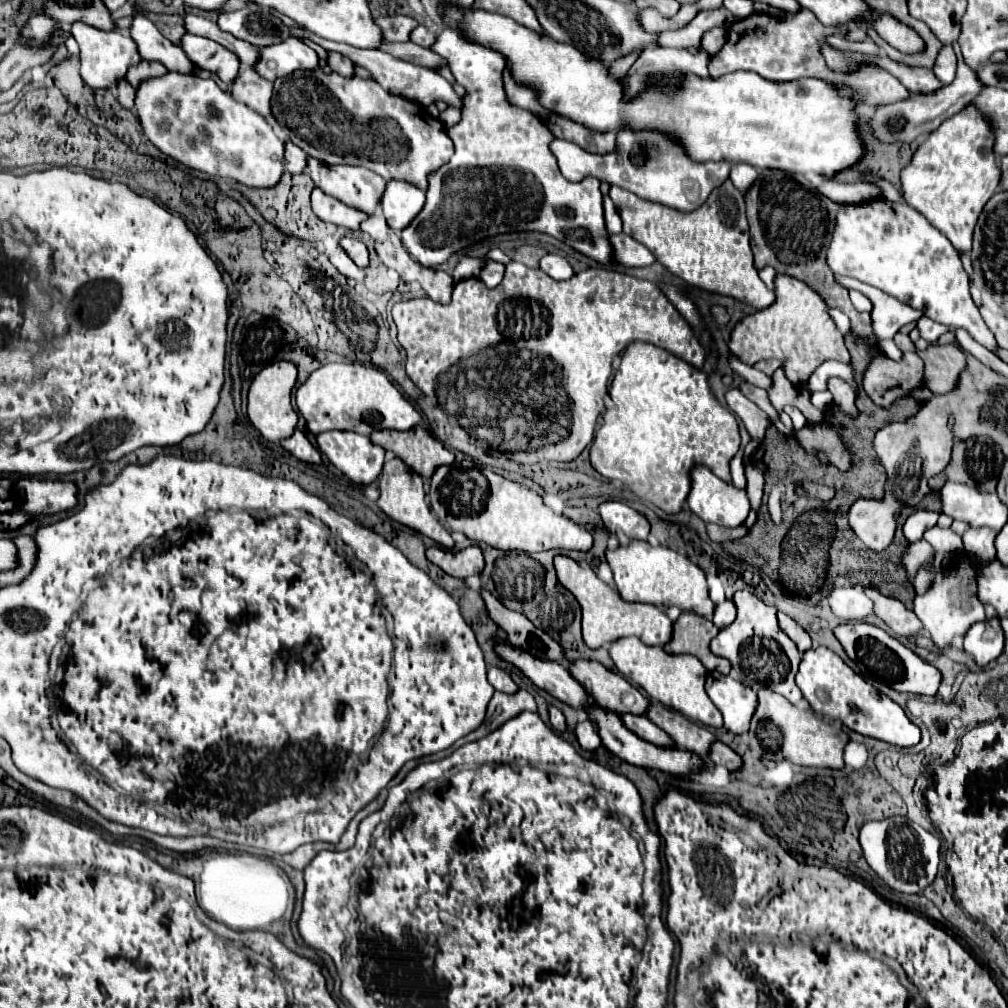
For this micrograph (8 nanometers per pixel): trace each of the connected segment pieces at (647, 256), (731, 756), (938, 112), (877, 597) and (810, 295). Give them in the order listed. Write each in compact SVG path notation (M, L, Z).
M610 234L612 262L622 266L650 266L654 262L652 252L626 234Z
M712 742L712 744L710 744L708 758L710 758L714 764L720 764L720 766L724 766L724 768L728 768L728 770L736 770L736 768L742 766L740 756L738 756L734 750L730 750L726 744L722 744L722 742Z
M957 41L952 43L952 47L958 58L958 72L952 84L944 86L942 90L928 94L928 96L910 96L906 100L894 102L894 104L886 104L886 106L876 106L874 116L868 120L870 128L872 128L872 136L874 140L882 142L882 144L894 144L894 142L914 142L918 136L926 136L930 132L934 132L946 118L958 114L966 102L970 102L984 86L980 84L978 76L974 70L970 70L964 64L959 43Z
M872 592L868 596L874 602L876 616L882 618L890 626L890 630L896 632L898 636L912 636L922 630L922 622L916 618L916 614L912 610L904 608L902 602L888 598L880 592Z
M778 274L776 280L776 302L760 312L754 312L742 318L730 332L728 348L738 354L738 358L746 364L756 364L758 360L778 358L782 360L782 368L786 378L800 386L824 360L840 360L850 363L850 354L844 346L842 334L836 330L832 318L826 314L824 300L808 288L804 282L796 278Z

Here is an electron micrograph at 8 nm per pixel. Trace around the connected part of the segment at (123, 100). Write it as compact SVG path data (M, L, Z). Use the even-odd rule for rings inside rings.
M128 80L118 82L118 84L116 84L116 92L118 92L118 102L120 102L126 110L134 112L134 94L136 94L136 90L130 86L130 82L128 82Z

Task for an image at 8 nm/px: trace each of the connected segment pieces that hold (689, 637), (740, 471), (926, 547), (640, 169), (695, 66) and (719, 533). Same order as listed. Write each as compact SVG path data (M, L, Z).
M682 612L678 620L674 622L674 634L672 640L664 646L670 654L694 654L706 670L716 670L720 674L730 672L730 662L726 658L718 658L710 652L710 640L718 634L718 628L708 620L694 612Z
M740 450L732 460L730 460L730 472L732 472L732 482L746 490L748 480L746 480L746 468L744 468L743 450Z
M918 540L918 542L910 544L906 548L906 552L902 554L902 566L904 566L906 574L908 574L908 580L914 582L918 570L922 566L930 566L932 558L934 558L934 550L926 540Z
M622 130L618 132L618 146L612 154L590 154L576 143L563 139L554 139L550 152L556 156L560 172L570 182L582 182L582 178L592 176L610 186L622 186L644 200L686 212L702 206L710 192L728 180L732 170L730 162L692 162L680 146L674 146L670 138L656 132Z
M648 48L630 66L626 74L626 88L630 90L630 94L634 94L636 90L642 90L640 84L648 78L648 74L658 74L658 72L672 72L674 76L682 72L692 72L696 76L706 78L708 62L710 56L704 50L690 52L676 48Z
M708 524L708 536L712 542L728 542L728 540L738 540L742 536L746 536L746 528L738 526L738 528L724 528L718 524Z

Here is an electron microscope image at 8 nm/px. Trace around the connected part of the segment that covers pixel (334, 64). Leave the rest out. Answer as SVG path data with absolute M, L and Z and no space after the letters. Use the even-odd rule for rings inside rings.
M328 52L328 66L336 72L342 74L346 78L354 76L354 62L350 62L350 58L338 54L338 52Z

